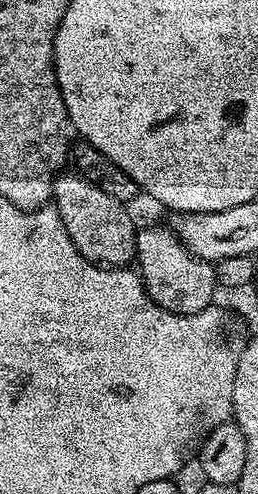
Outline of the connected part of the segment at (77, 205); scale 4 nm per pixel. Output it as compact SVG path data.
M76 172L57 175L51 202L63 220L63 228L67 228L67 236L71 236L71 244L75 244L86 260L99 266L125 268L136 259L138 227L133 226L126 203L115 200L115 196L107 196L107 192L95 188L95 184Z

